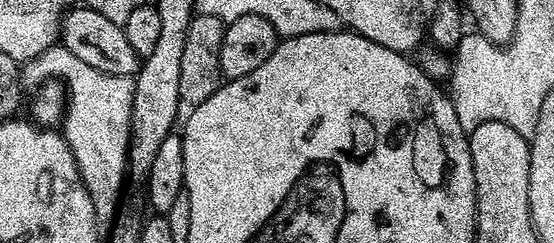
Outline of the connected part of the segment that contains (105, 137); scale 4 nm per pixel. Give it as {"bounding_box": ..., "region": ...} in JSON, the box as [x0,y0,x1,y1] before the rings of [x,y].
{"bounding_box":[20,42,135,225],"region":[[[57,42],[32,60],[23,61],[20,83],[25,89],[36,90],[48,80],[57,79],[66,89],[66,103],[62,121],[62,135],[74,154],[74,162],[80,171],[80,180],[94,202],[97,225],[111,225],[117,219],[120,208],[120,191],[124,188],[124,176],[128,172],[128,143],[132,134],[132,107],[134,106],[135,79],[131,76],[111,76],[82,62],[81,58]]]}

